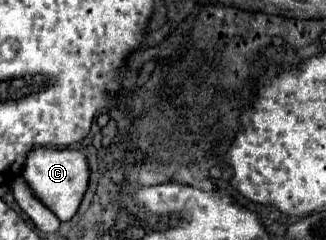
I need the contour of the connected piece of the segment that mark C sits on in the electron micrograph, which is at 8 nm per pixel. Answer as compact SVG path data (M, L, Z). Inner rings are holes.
M34 148L28 152L22 178L32 190L32 194L48 208L52 210L58 220L70 220L88 186L88 162L86 156L78 150L56 150L56 148Z

